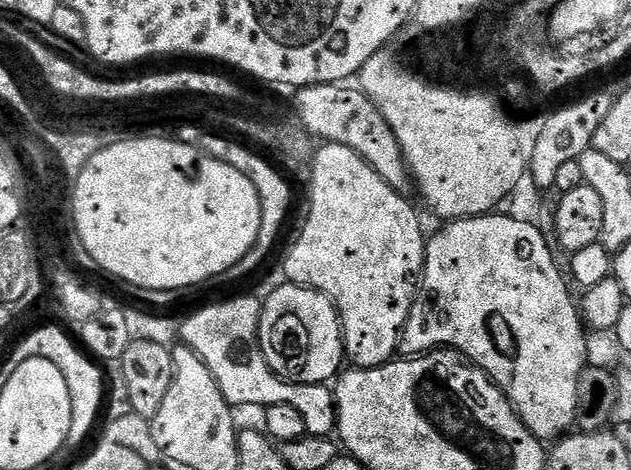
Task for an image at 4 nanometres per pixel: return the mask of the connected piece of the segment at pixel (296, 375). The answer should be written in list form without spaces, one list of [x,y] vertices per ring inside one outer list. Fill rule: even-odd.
[[[282,285],[268,296],[267,302],[265,298],[259,312],[261,352],[269,368],[273,368],[273,372],[287,382],[330,383],[345,366],[339,312],[317,290],[311,290],[308,286]]]

